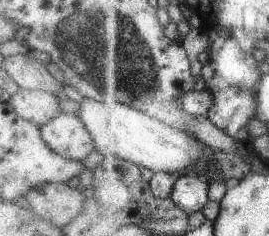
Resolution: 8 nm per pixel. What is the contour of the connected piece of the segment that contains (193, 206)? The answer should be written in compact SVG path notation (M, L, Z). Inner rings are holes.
M182 175L175 183L171 198L186 213L196 213L202 211L208 201L208 189L210 183L200 176Z

